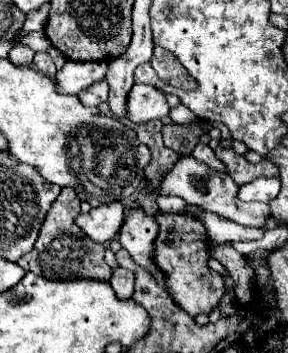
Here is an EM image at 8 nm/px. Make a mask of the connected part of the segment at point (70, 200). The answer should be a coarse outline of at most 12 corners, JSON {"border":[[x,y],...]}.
{"border":[[64,187],[18,261],[46,279],[108,281],[104,245],[74,223]]}

